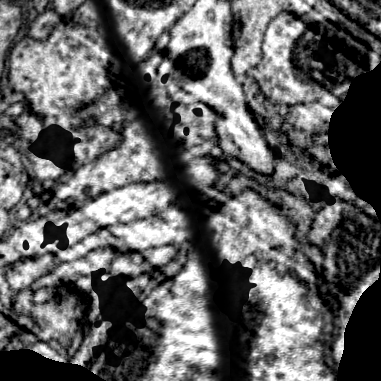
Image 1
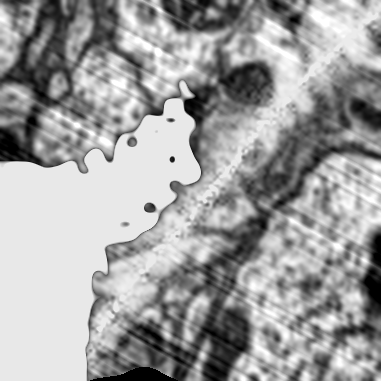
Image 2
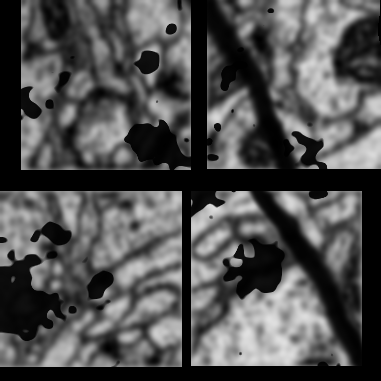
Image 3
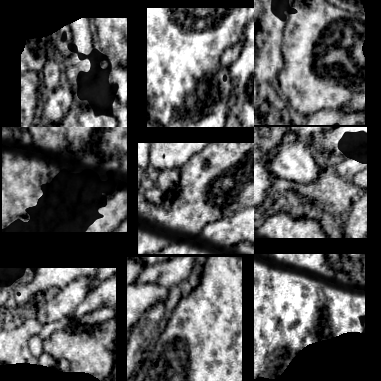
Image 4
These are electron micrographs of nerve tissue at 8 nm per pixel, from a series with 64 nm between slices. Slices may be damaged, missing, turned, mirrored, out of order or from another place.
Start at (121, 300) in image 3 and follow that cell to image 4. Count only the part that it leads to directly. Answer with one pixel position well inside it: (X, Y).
(64, 302)

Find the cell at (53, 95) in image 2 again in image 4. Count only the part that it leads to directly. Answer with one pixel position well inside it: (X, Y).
(59, 103)

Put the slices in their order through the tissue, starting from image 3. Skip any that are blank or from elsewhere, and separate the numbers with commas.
3, 4, 1, 2

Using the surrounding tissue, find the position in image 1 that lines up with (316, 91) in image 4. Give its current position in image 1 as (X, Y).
(290, 86)

